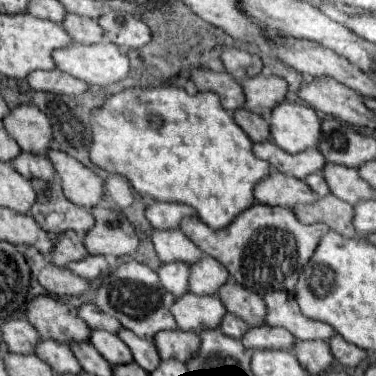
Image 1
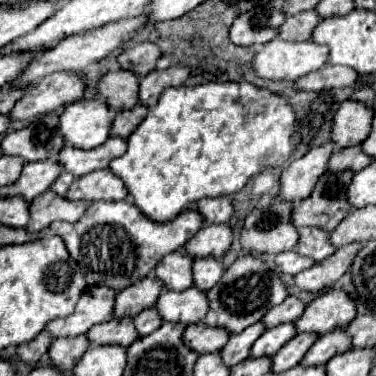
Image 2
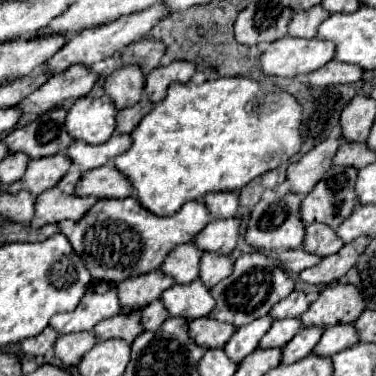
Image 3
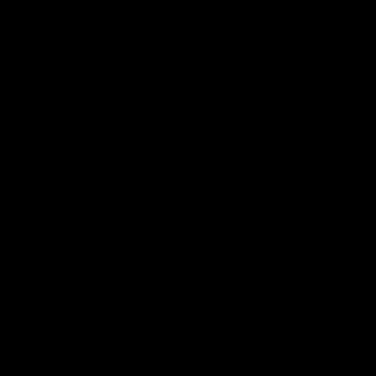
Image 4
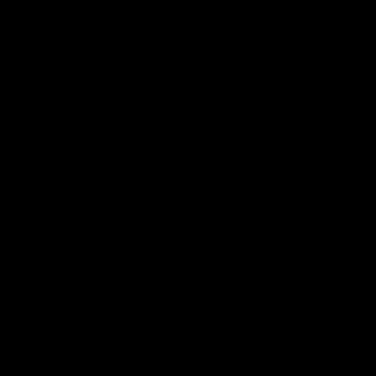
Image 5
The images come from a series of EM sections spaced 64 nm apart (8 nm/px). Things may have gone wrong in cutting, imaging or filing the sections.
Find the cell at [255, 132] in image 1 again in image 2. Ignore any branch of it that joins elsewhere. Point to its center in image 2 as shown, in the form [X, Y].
[121, 127]

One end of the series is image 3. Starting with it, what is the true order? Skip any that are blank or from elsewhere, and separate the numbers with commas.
3, 2, 1

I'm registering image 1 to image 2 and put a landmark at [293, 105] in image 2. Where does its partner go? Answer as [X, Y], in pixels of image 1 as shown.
[82, 105]

